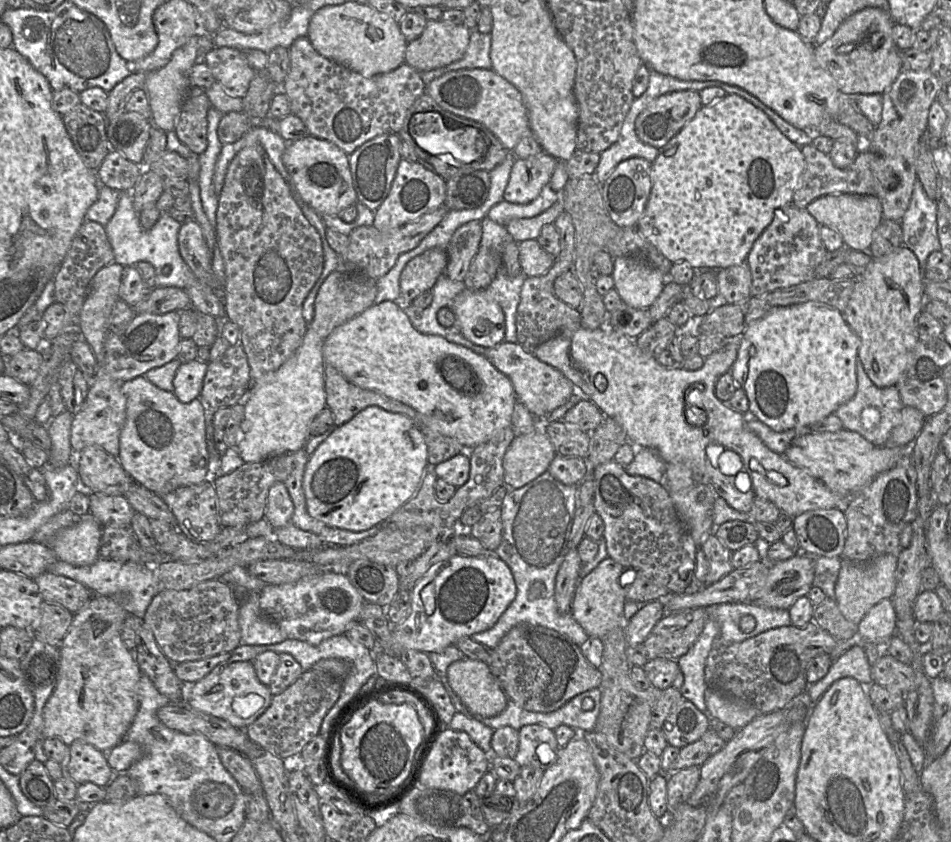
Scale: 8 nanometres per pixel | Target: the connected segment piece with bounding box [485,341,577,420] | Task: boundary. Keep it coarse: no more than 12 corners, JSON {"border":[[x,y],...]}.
{"border":[[518,342],[485,356],[510,379],[517,401],[545,419],[577,391]]}

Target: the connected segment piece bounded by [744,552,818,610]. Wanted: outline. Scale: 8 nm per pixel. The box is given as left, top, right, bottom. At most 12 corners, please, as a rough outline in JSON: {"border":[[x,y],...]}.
{"border":[[804,552],[769,563],[761,597],[744,604],[788,610],[813,586]]}

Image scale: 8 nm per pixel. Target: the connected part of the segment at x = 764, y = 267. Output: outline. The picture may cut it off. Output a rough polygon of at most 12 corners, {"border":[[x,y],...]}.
{"border":[[806,208],[776,209],[746,258],[751,297],[810,281],[826,251]]}

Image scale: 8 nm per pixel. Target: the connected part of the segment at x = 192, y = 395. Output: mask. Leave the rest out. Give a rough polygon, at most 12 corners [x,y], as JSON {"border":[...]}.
{"border":[[181,363],[173,393],[182,403],[200,399],[208,363]]}

